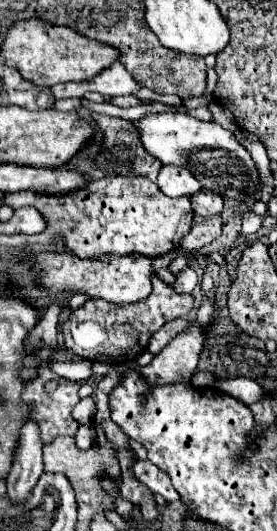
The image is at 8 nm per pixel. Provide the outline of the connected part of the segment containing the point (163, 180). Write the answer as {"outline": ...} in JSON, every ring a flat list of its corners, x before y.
{"outline":[[164,166,158,174,156,184,166,196,172,198,190,196,202,188,200,182,186,168,178,168,178,166]]}

